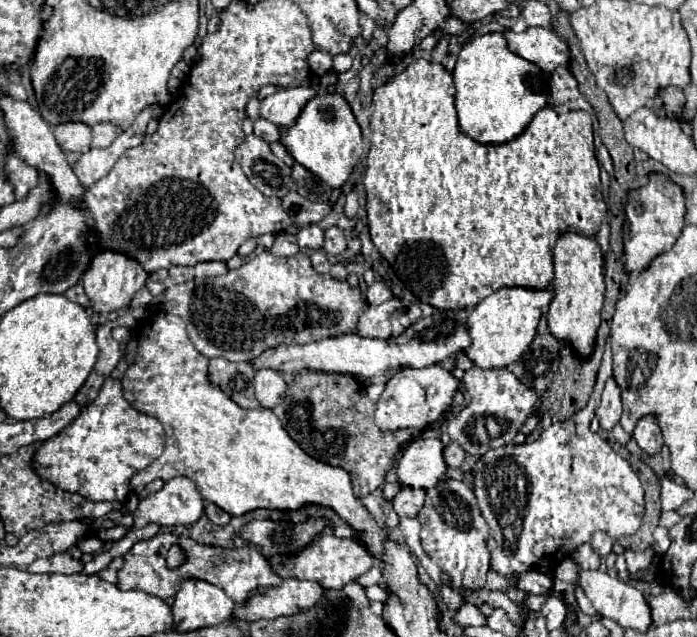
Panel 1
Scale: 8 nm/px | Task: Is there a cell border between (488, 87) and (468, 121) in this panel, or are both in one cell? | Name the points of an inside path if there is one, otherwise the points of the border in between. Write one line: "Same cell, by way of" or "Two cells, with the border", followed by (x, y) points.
Same cell, by way of (480, 104)

